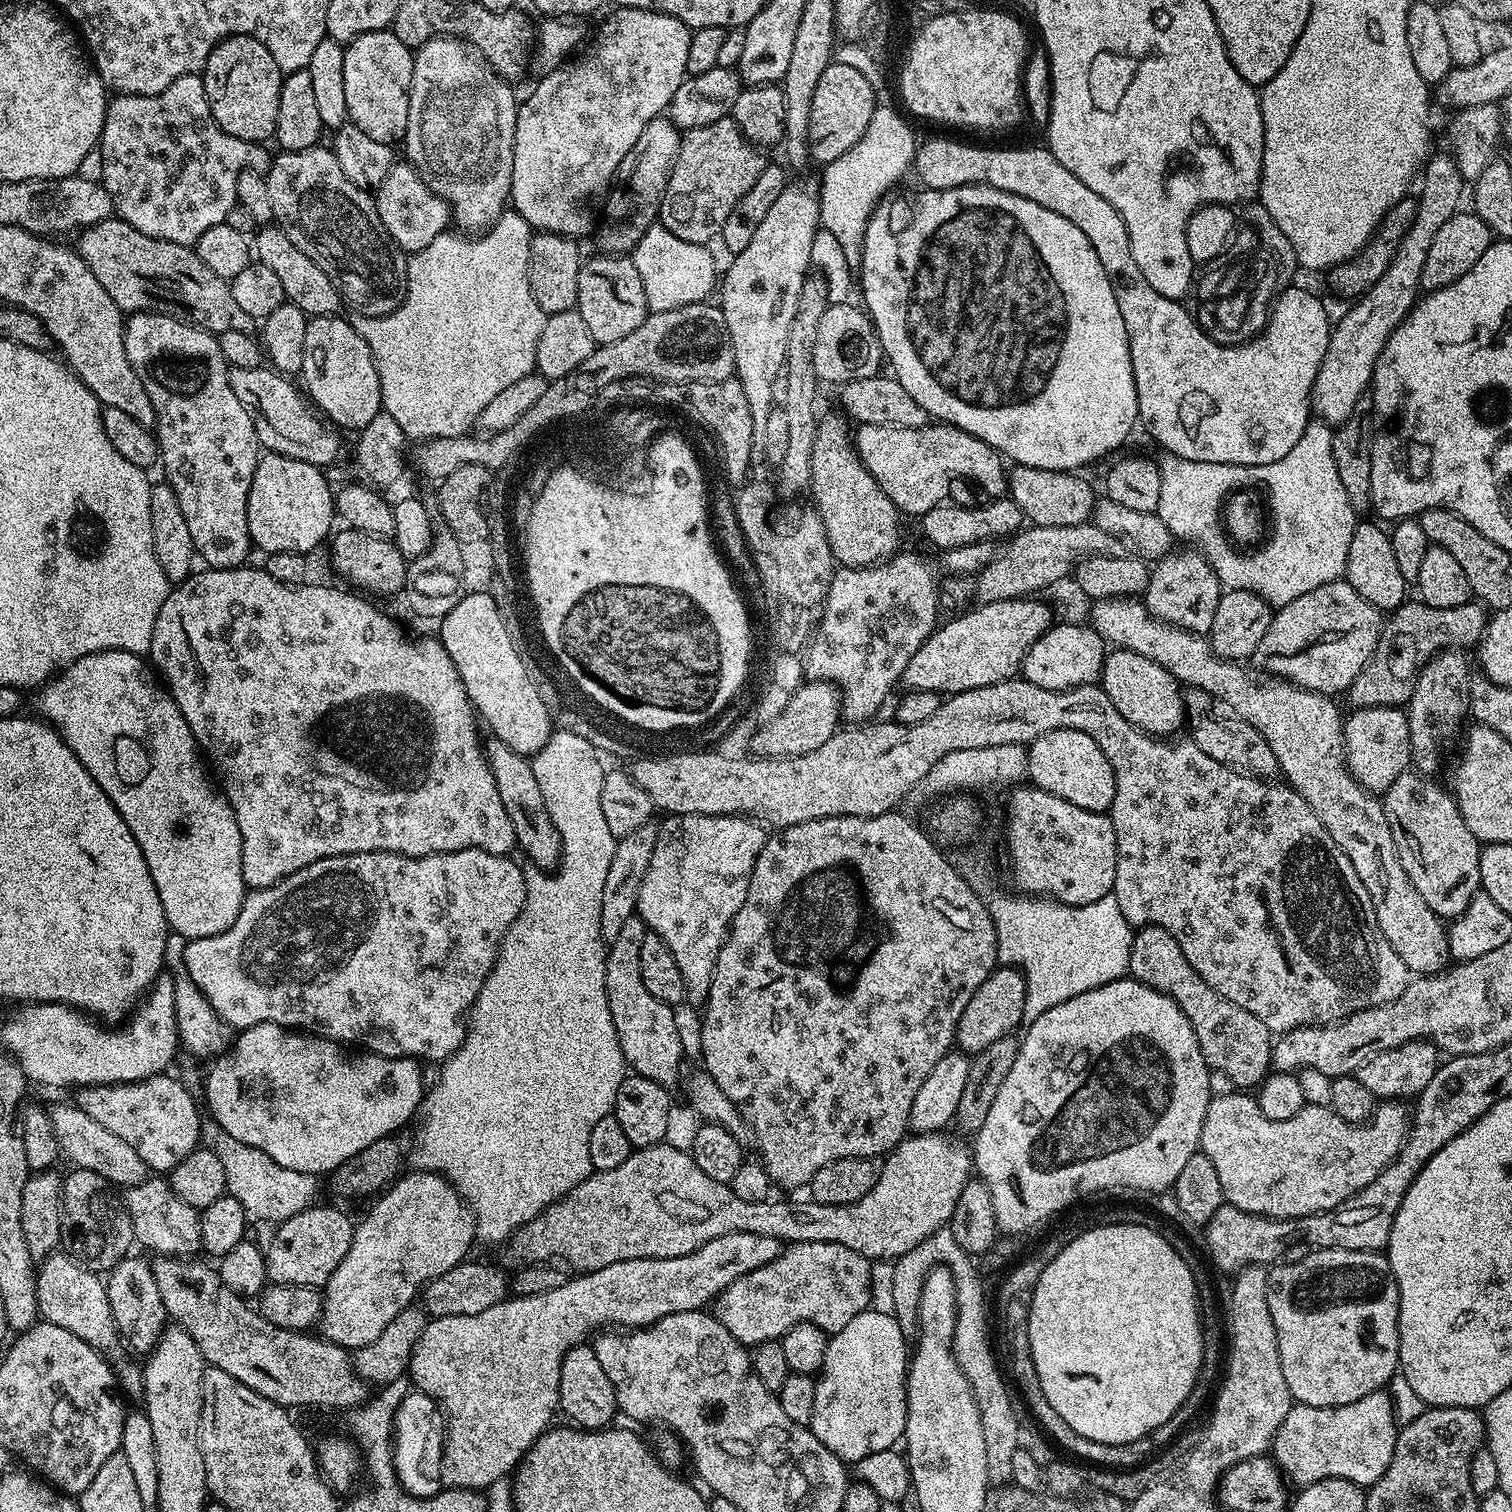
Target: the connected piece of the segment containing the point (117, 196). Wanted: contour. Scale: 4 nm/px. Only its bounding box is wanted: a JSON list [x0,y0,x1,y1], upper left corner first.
[98,72,270,246]

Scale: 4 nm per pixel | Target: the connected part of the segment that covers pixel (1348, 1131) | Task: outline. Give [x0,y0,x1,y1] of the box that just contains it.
[1199,1090,1410,1220]

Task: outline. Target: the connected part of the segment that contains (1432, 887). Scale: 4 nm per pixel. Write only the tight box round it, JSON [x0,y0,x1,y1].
[1382,770,1482,922]

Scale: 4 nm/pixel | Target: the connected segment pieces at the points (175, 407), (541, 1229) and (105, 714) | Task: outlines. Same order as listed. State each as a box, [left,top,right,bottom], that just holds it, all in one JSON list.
[[124,310,262,568],[506,1131,973,1274],[35,652,246,941]]

